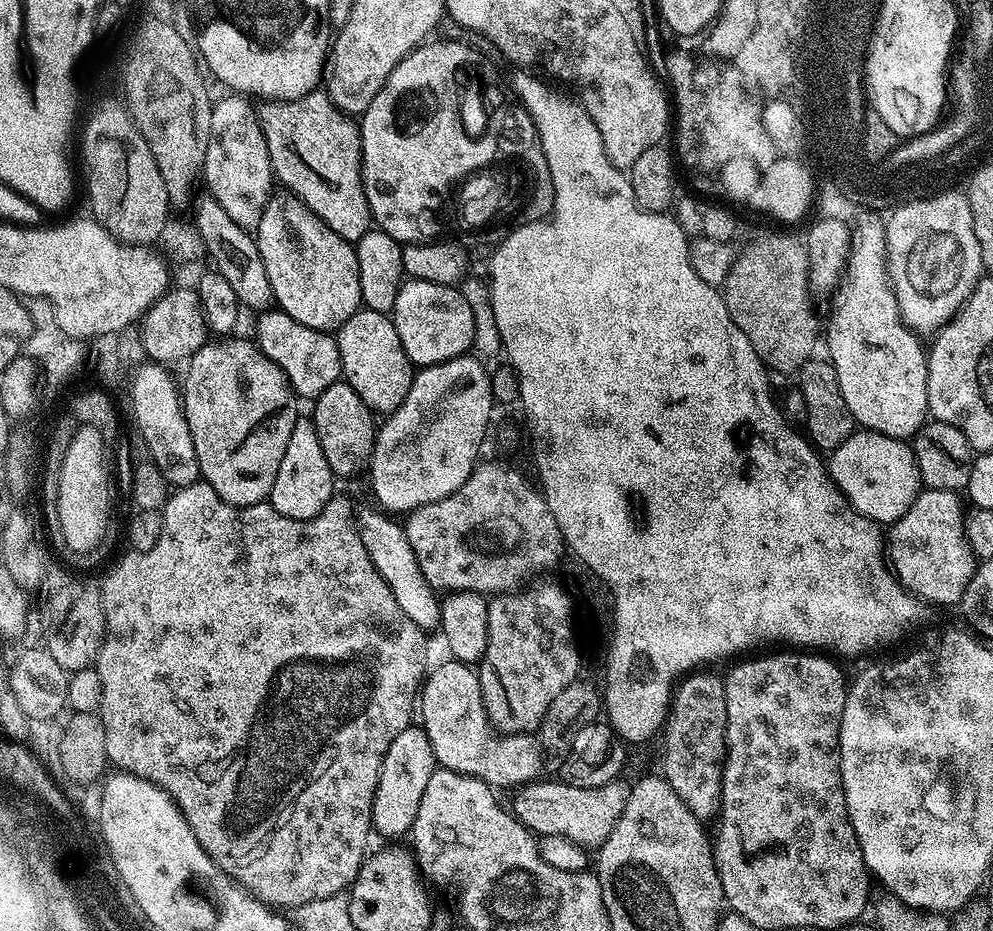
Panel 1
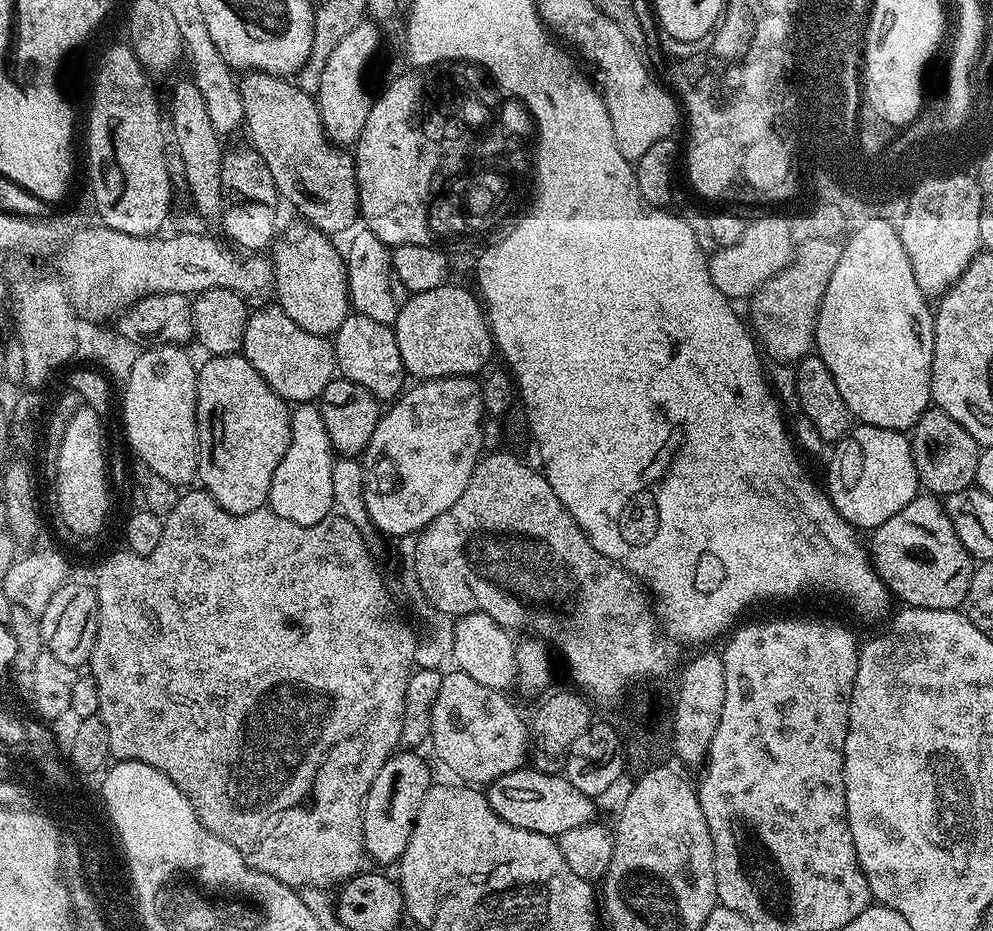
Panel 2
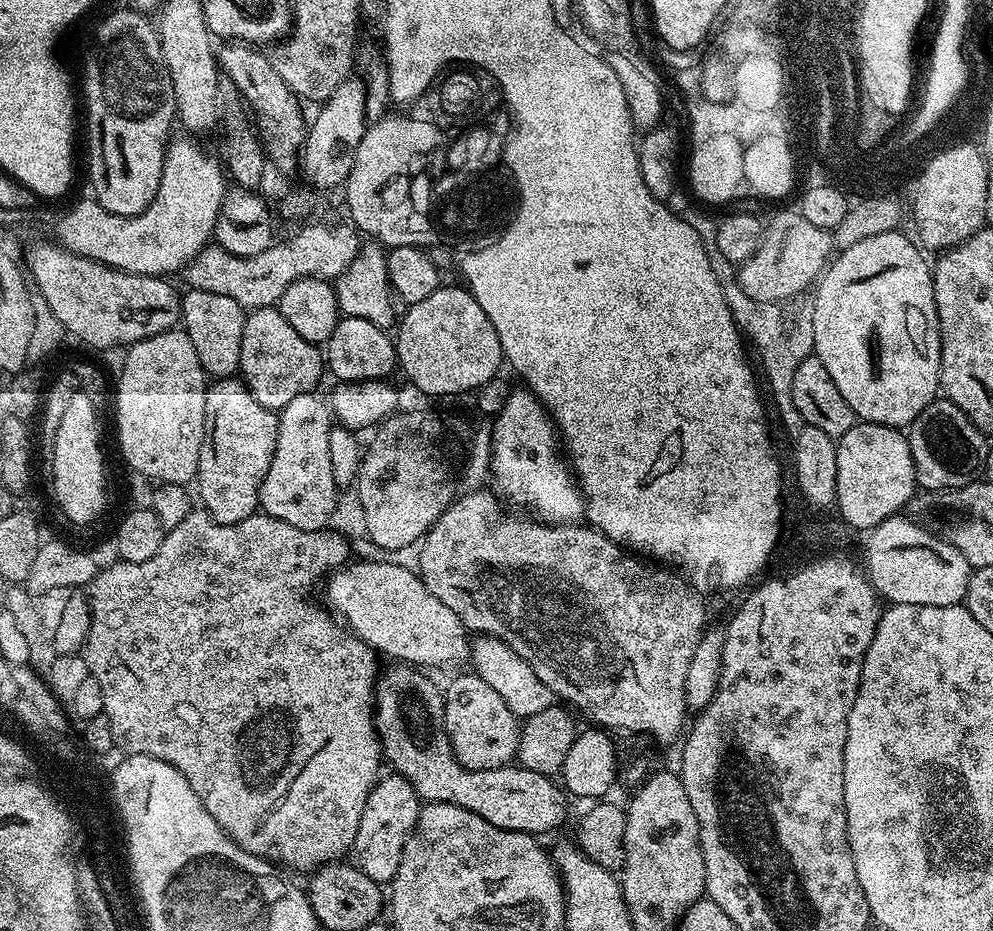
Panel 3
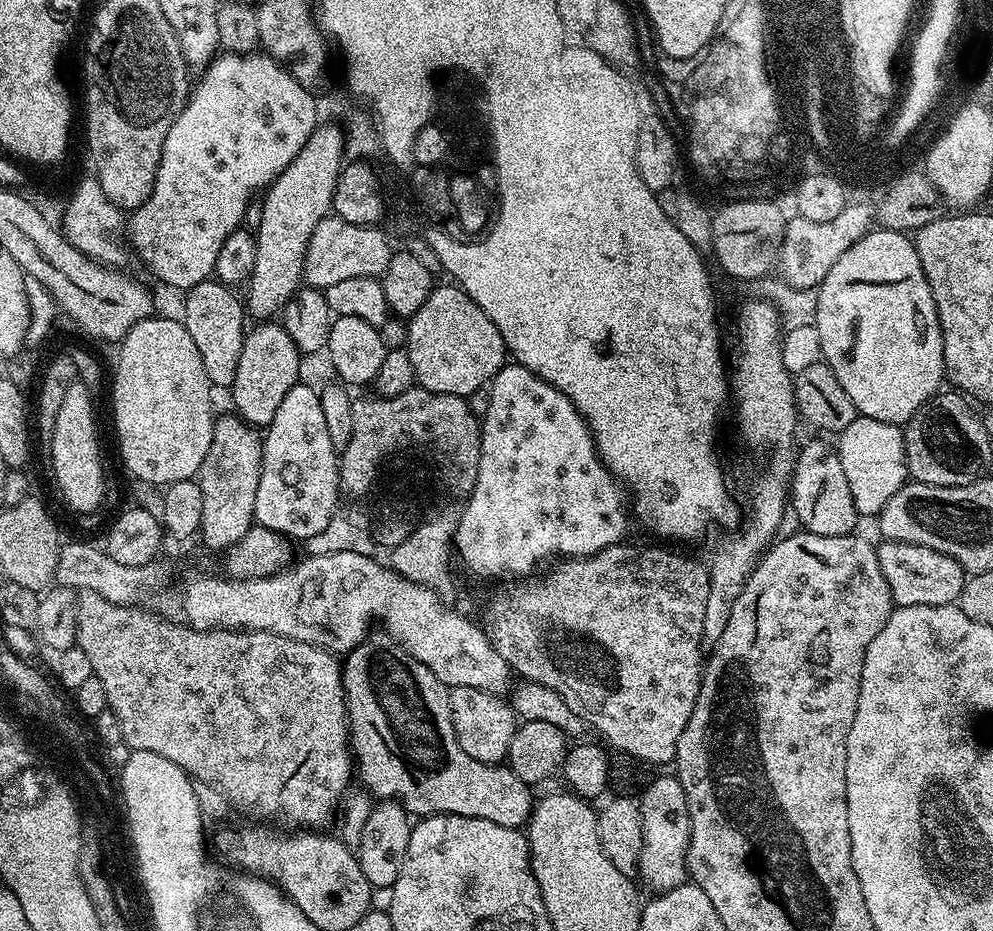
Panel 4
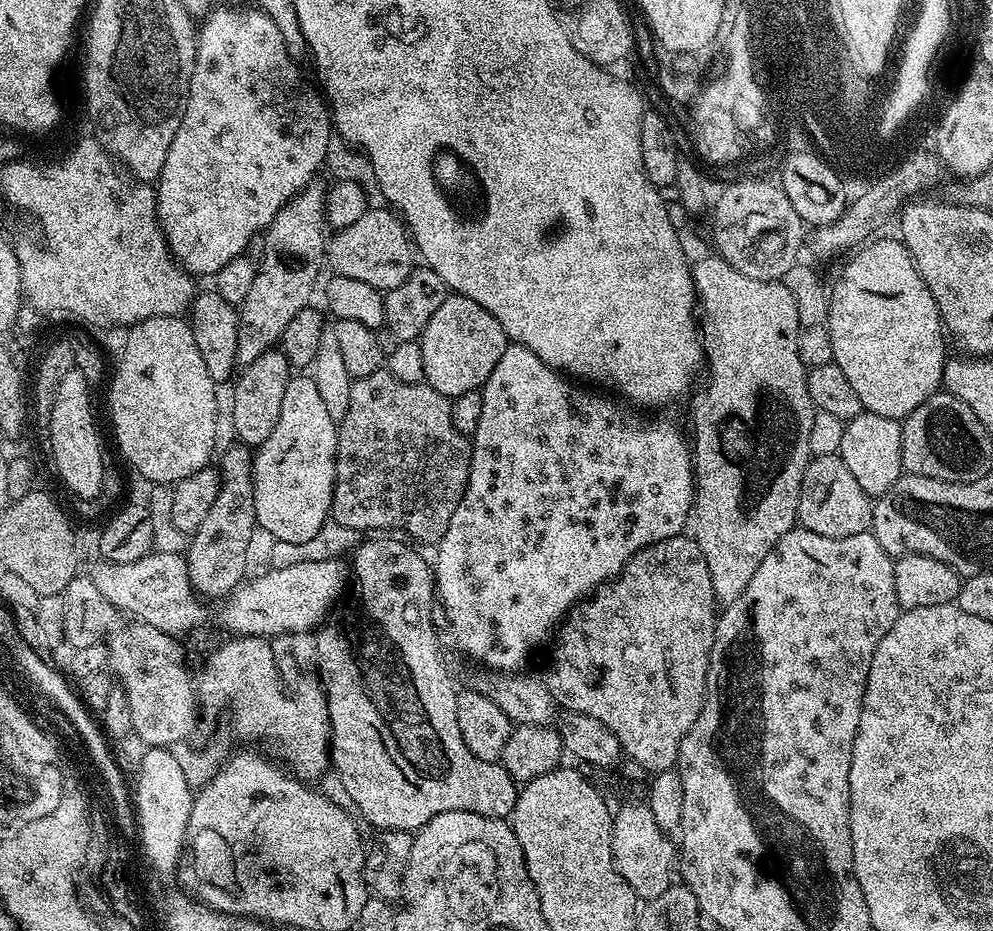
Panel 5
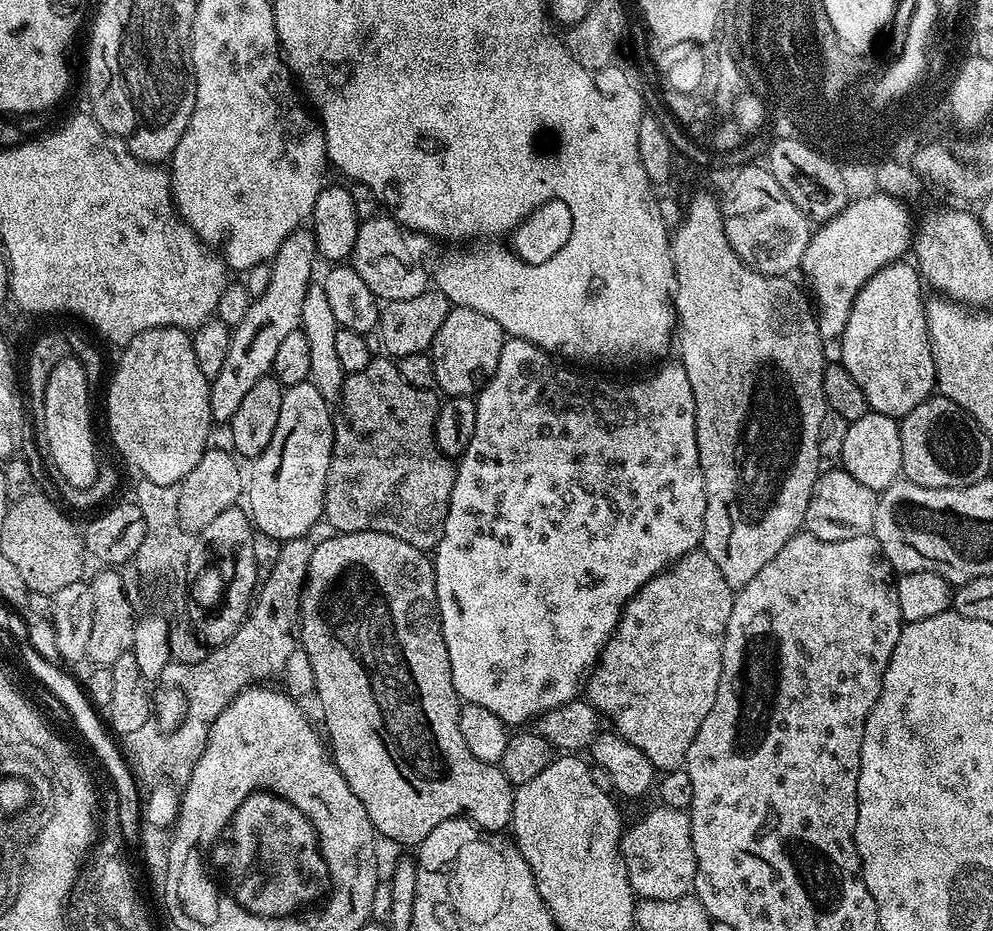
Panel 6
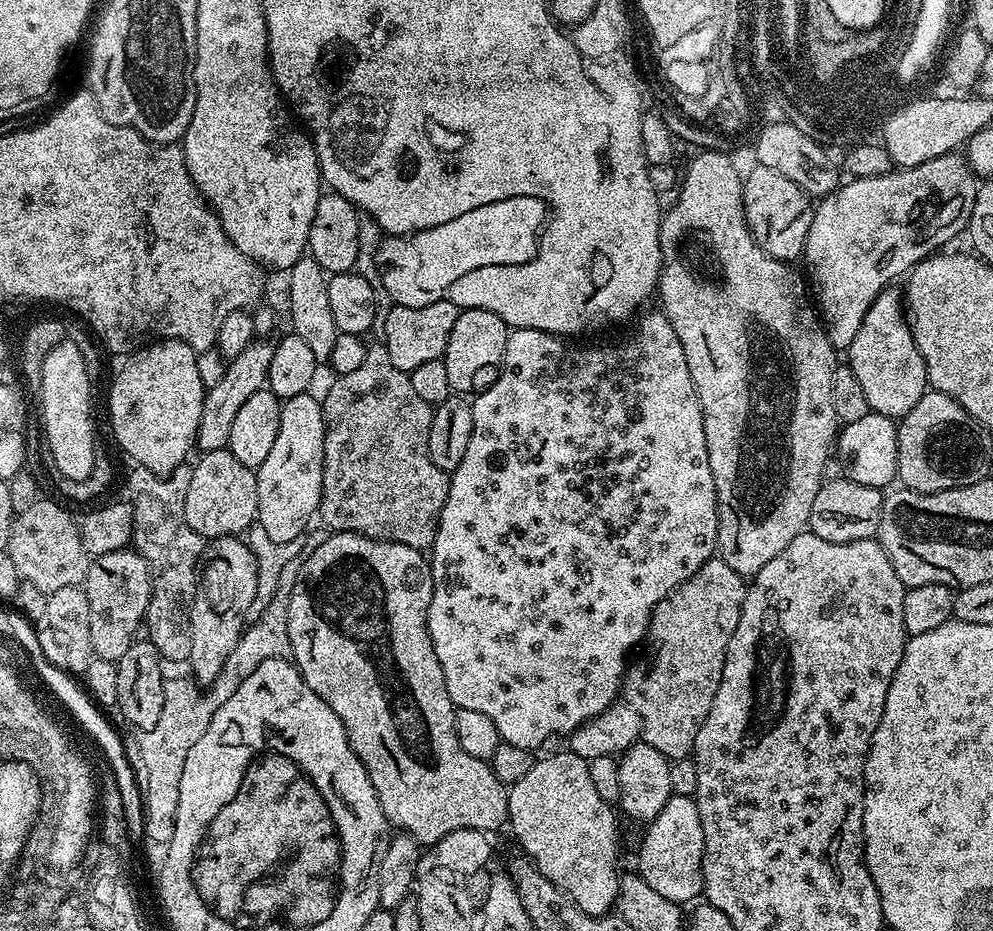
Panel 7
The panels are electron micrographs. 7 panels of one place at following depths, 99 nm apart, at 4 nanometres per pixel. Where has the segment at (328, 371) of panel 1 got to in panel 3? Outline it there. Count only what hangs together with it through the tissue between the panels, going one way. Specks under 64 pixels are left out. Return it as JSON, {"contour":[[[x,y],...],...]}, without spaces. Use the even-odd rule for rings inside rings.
{"contour":[[[279,307],[253,308],[245,315],[242,326],[239,375],[262,406],[279,410],[286,406],[286,402],[298,398],[298,394],[319,389],[320,379],[326,376],[326,356],[317,345],[306,342],[290,322],[286,322]]]}

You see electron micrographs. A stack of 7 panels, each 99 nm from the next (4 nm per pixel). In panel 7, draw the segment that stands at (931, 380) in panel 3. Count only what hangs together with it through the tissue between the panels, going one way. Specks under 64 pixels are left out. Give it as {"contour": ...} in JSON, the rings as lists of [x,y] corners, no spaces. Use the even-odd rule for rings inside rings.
{"contour":[[[886,287],[866,310],[862,326],[846,351],[846,364],[854,370],[854,378],[858,378],[862,385],[869,409],[883,416],[899,418],[914,410],[918,398],[929,391],[930,385],[926,362],[922,354],[918,354],[918,346],[914,346],[914,338],[910,334],[901,293],[894,289]]]}

